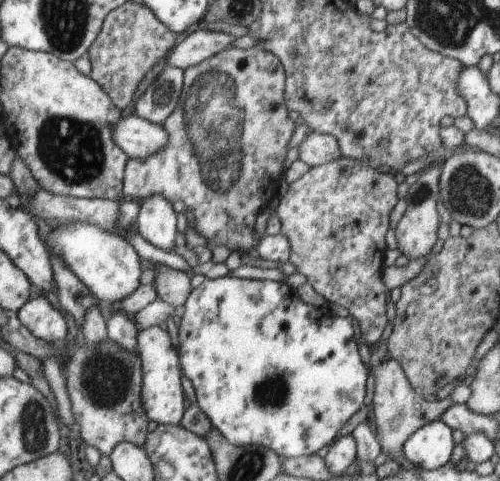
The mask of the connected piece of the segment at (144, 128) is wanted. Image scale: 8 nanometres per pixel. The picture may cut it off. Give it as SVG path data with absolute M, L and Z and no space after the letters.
M131 111L113 123L112 139L129 159L144 159L168 143L168 133L159 124L141 119Z

